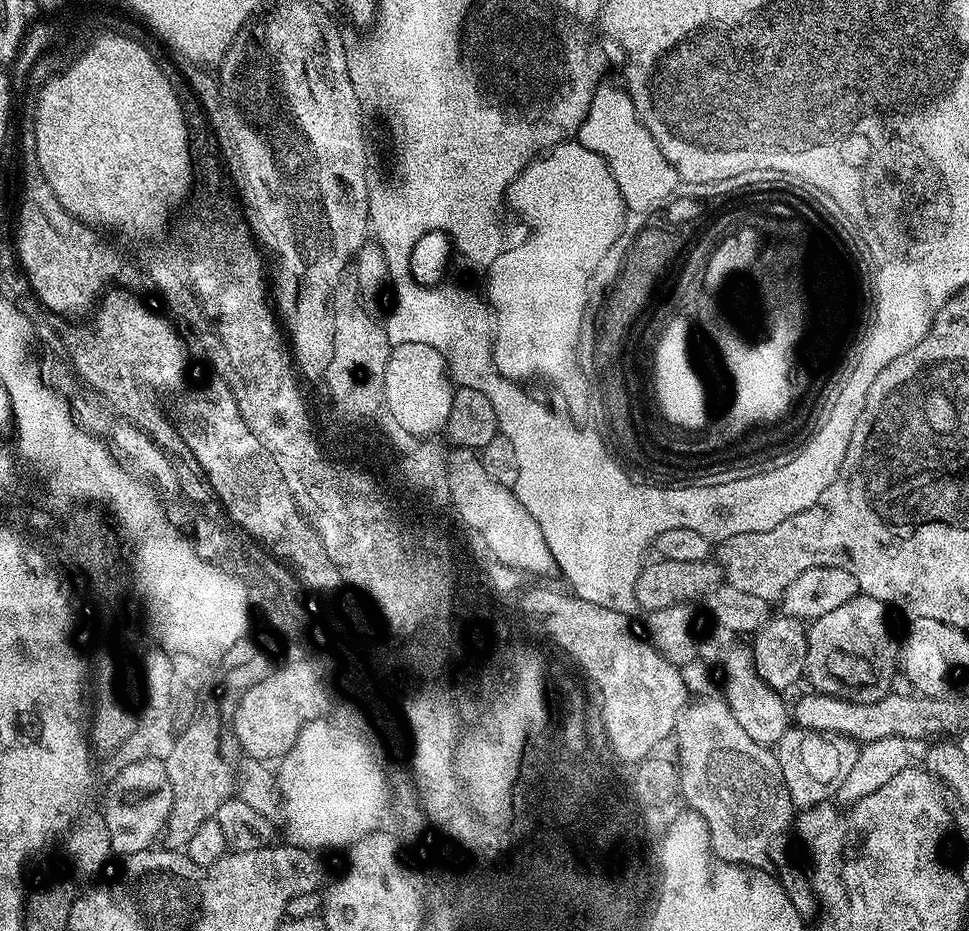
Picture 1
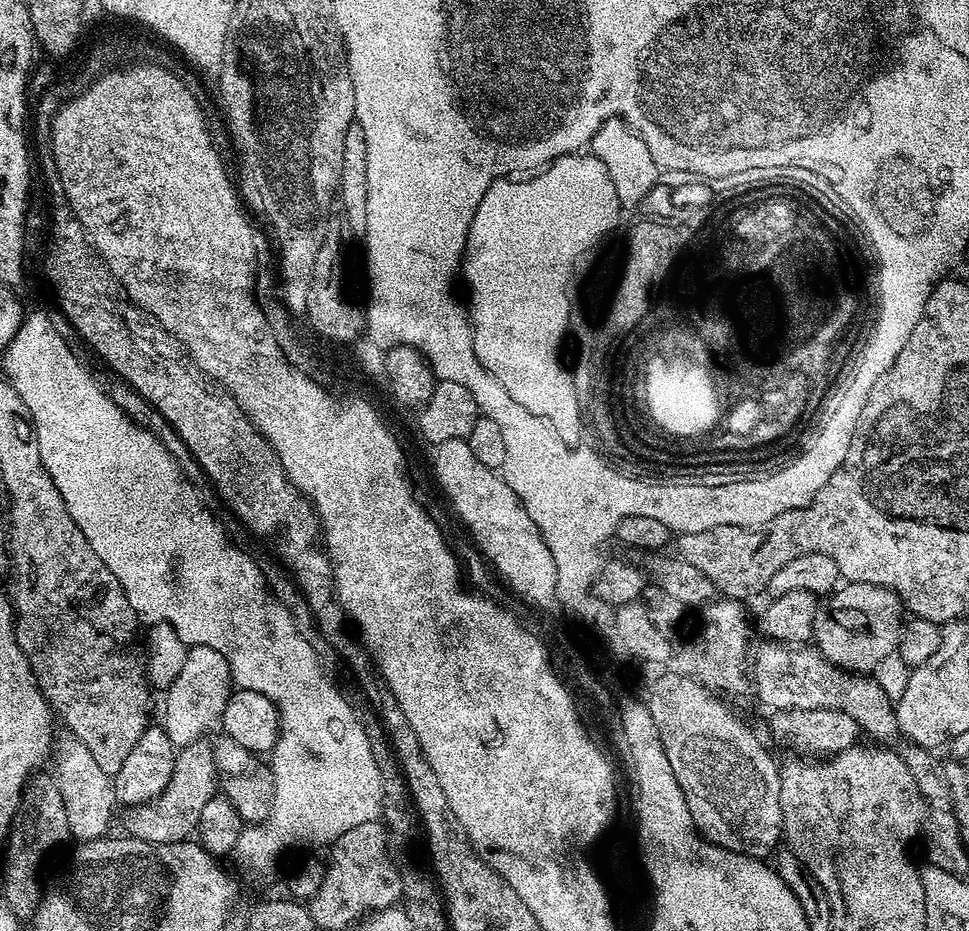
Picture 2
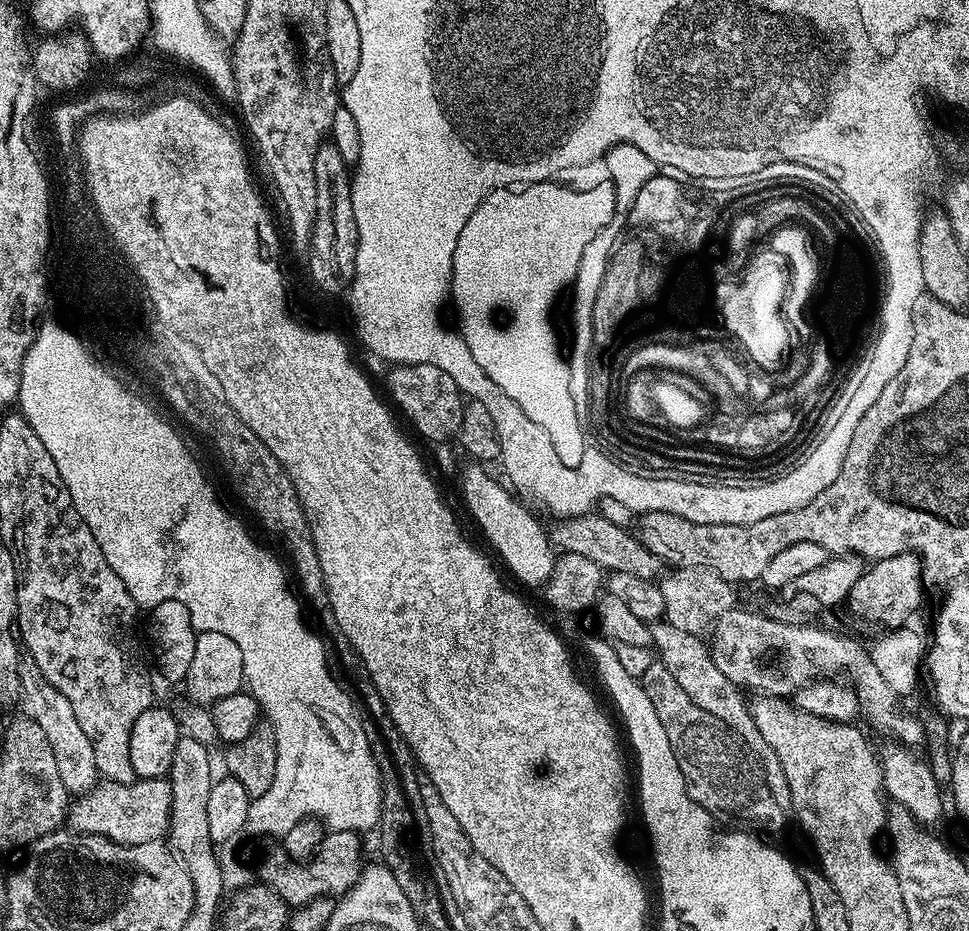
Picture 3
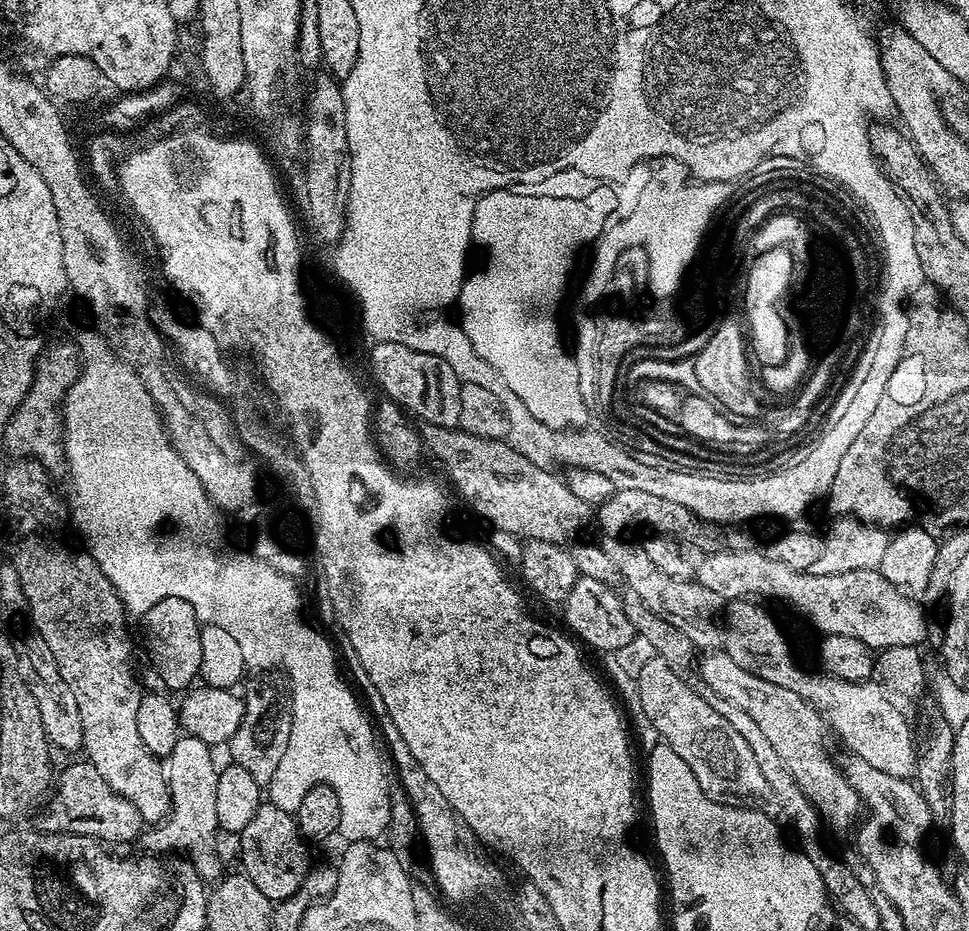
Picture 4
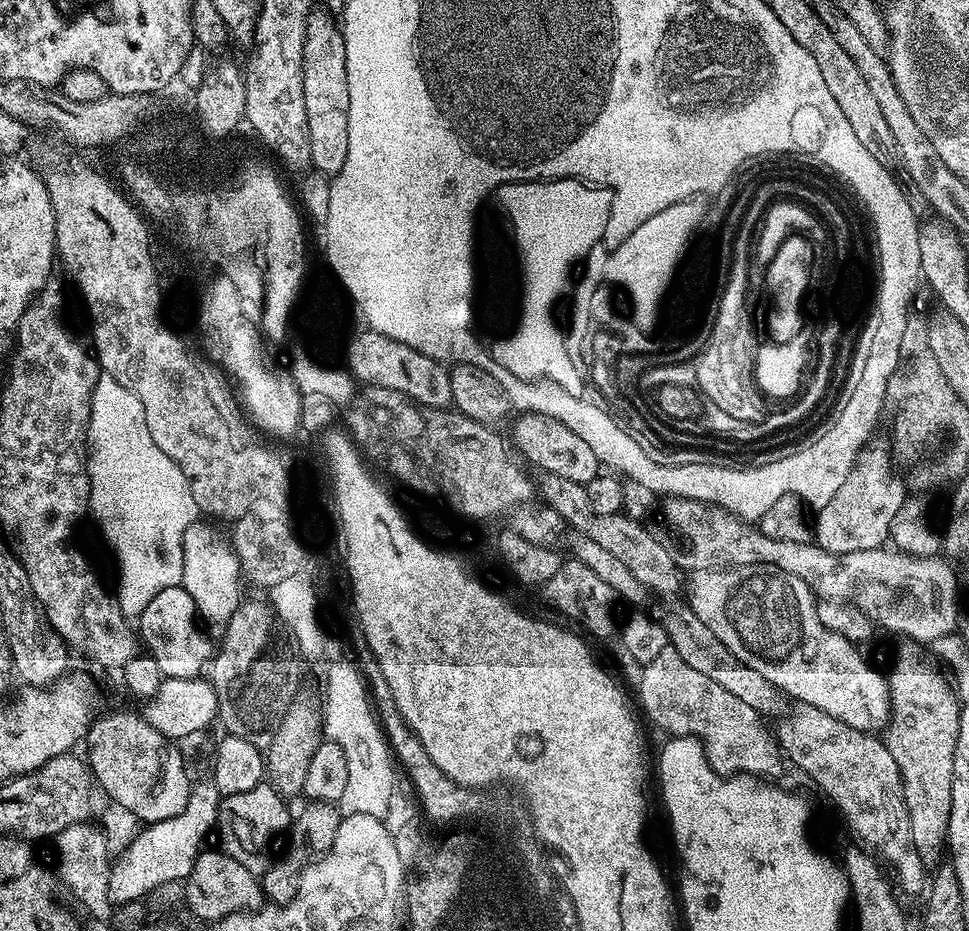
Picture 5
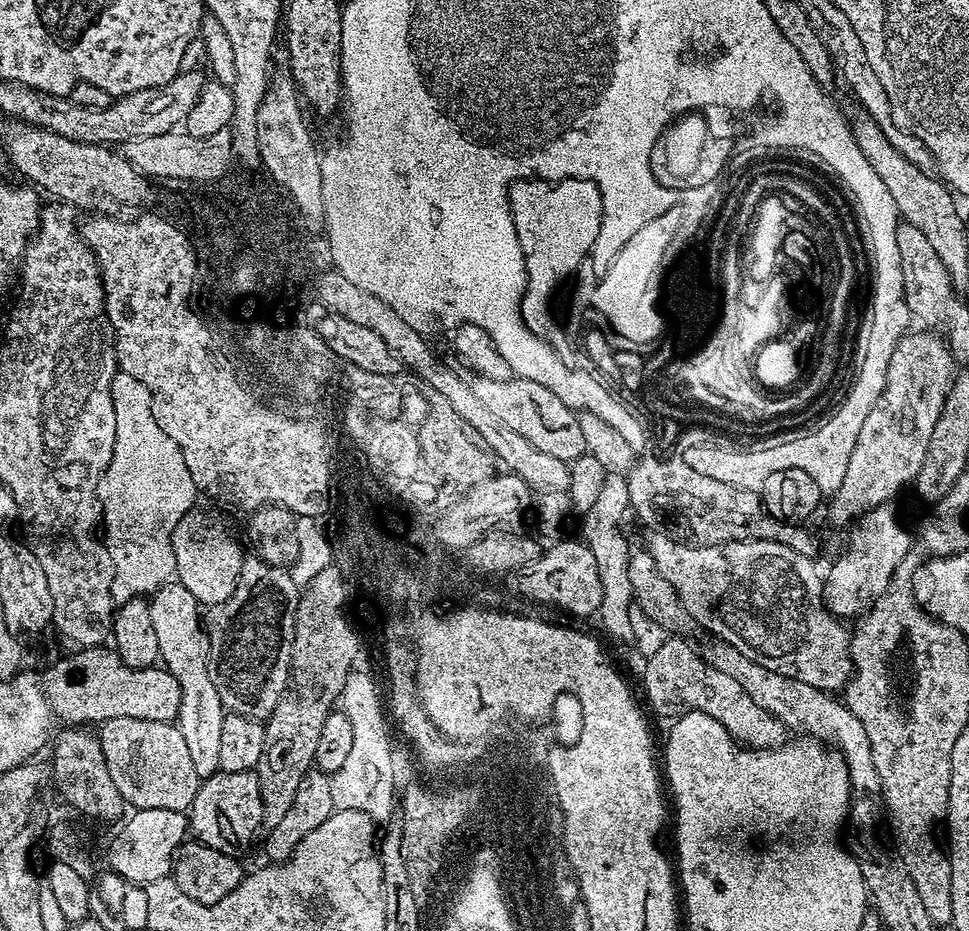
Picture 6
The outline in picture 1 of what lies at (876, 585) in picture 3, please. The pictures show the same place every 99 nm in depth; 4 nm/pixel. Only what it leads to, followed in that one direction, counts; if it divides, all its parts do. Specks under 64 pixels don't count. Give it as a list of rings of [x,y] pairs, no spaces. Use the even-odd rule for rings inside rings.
[[[858,594],[838,610],[830,610],[830,614],[822,614],[807,625],[806,680],[819,695],[869,704],[892,691],[892,680],[898,672],[898,644],[892,641],[888,612],[889,605],[878,598]]]

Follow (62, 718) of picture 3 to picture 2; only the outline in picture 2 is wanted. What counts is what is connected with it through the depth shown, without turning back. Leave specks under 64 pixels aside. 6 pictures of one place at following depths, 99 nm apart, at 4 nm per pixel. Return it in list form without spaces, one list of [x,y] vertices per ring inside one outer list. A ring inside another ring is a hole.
[[[61,731],[54,740],[54,747],[50,753],[51,763],[56,763],[54,775],[58,782],[58,790],[62,790],[62,802],[66,806],[66,818],[70,822],[72,836],[77,841],[81,840],[99,840],[109,835],[108,827],[112,824],[112,807],[117,807],[118,801],[114,791],[113,777],[106,775],[100,767],[98,761],[90,755],[90,750],[71,732]]]

